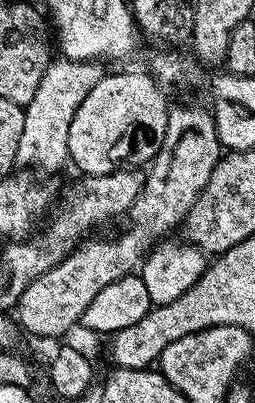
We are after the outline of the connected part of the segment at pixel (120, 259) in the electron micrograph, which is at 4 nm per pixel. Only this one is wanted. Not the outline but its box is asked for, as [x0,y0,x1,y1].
[17,106,221,339]

